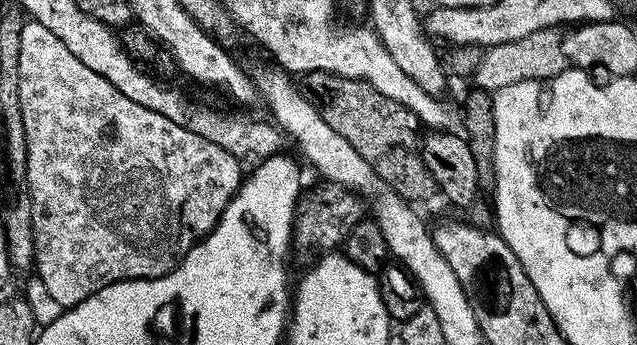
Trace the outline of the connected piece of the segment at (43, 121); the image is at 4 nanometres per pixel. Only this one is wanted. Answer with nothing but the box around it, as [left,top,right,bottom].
[20,22,244,310]

